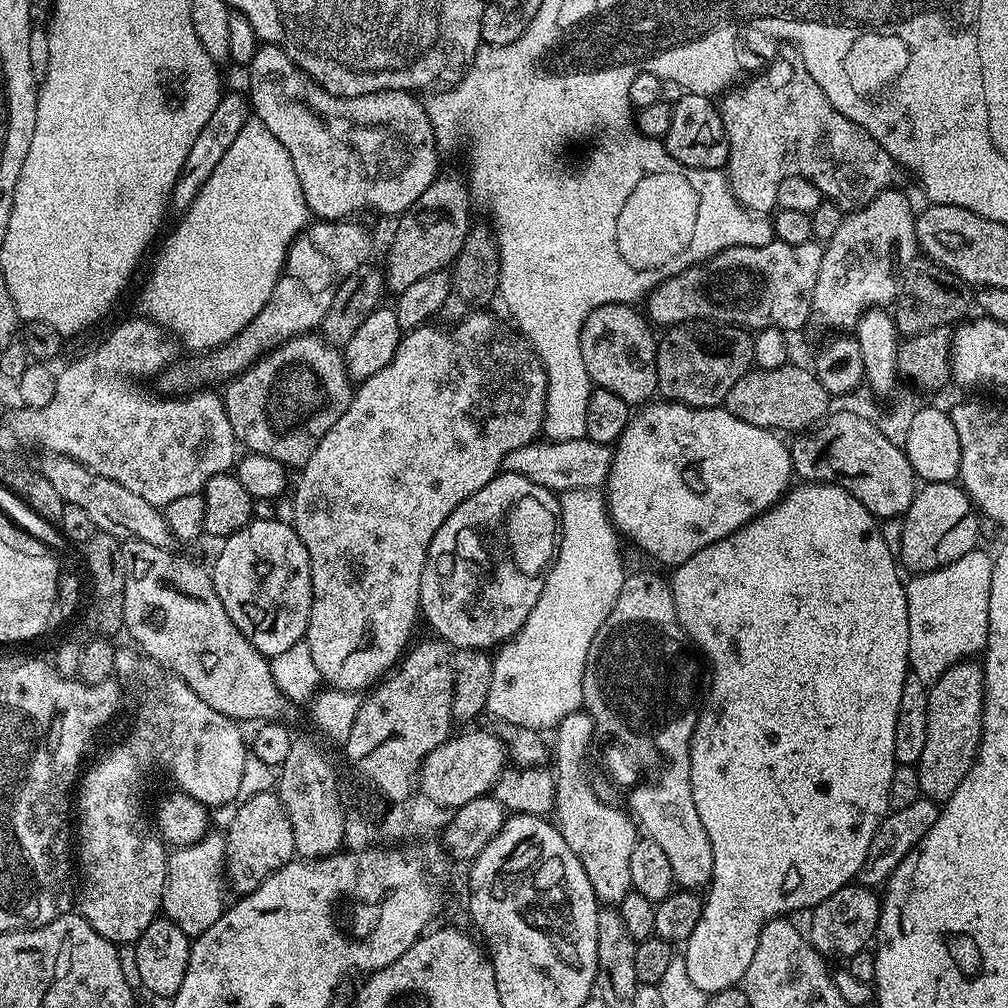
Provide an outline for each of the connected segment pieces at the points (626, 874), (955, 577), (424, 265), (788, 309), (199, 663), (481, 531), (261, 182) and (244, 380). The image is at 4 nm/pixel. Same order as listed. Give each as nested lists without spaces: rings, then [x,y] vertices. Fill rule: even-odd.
[[[583,710],[566,714],[566,718],[562,718],[562,722],[556,725],[554,735],[554,823],[560,829],[562,838],[566,838],[566,846],[570,846],[578,862],[582,862],[582,870],[586,870],[586,878],[590,878],[590,886],[594,886],[597,901],[604,906],[619,906],[622,898],[626,898],[626,894],[633,891],[630,882],[630,850],[634,850],[638,839],[637,825],[633,817],[631,820],[622,809],[600,800],[599,794],[592,789],[592,784],[588,781],[588,772],[584,769],[584,755],[592,744],[592,736],[594,737],[591,716]]]
[[[975,548],[970,554],[963,555],[962,558],[958,558],[957,562],[952,562],[948,566],[939,568],[938,570],[917,573],[913,575],[908,580],[905,585],[905,592],[907,594],[907,626],[909,627],[910,641],[907,647],[907,658],[908,666],[911,675],[918,677],[926,685],[932,685],[936,682],[937,678],[942,675],[946,670],[950,668],[951,665],[957,664],[962,659],[967,659],[981,653],[984,648],[987,647],[988,643],[988,626],[989,626],[989,598],[990,598],[990,586],[993,582],[993,566],[994,560],[993,557],[980,552],[981,549]]]
[[[437,175],[436,179],[422,190],[422,198],[400,213],[395,221],[396,233],[388,248],[388,265],[383,265],[384,282],[387,291],[399,294],[431,272],[443,272],[456,263],[456,255],[468,237],[468,204],[470,193],[463,175]]]
[[[773,238],[761,248],[754,246],[734,246],[714,254],[702,264],[693,264],[676,276],[670,277],[648,293],[646,316],[653,325],[671,326],[685,324],[691,320],[710,320],[714,324],[731,324],[745,330],[781,328],[795,334],[807,320],[813,319],[812,299],[814,282],[818,282],[818,270],[822,270],[824,244],[813,239],[801,244],[787,244]]]
[[[126,540],[121,543],[122,566],[126,574],[126,590],[124,591],[124,626],[123,631],[133,645],[143,655],[167,668],[177,676],[206,706],[218,710],[218,714],[226,714],[237,722],[256,720],[255,722],[276,722],[290,707],[287,696],[281,692],[274,682],[272,665],[269,657],[263,656],[250,641],[230,622],[230,614],[222,606],[218,598],[218,590],[214,590],[214,582],[209,569],[199,568],[192,560],[184,556],[175,556],[168,548],[150,546],[150,542]]]
[[[501,471],[482,490],[478,490],[466,502],[462,502],[452,513],[446,522],[434,534],[430,542],[430,550],[426,554],[426,566],[422,570],[422,586],[420,587],[420,616],[433,628],[435,635],[453,649],[479,648],[492,650],[497,646],[508,643],[519,628],[526,622],[530,610],[534,610],[538,581],[545,575],[546,569],[554,559],[554,496],[548,489],[530,482],[530,478],[522,478],[513,472]]]
[[[249,118],[246,126],[242,126],[242,134],[238,134],[238,138],[234,138],[230,150],[226,150],[222,162],[218,162],[218,166],[214,170],[214,174],[210,174],[206,186],[202,186],[198,198],[194,198],[188,211],[177,220],[180,221],[177,222],[176,229],[165,238],[164,245],[161,246],[160,253],[156,256],[156,269],[153,270],[152,277],[149,278],[148,285],[145,286],[144,293],[140,296],[140,308],[144,311],[141,313],[147,319],[154,321],[157,326],[175,337],[183,347],[185,344],[186,347],[192,348],[188,350],[200,354],[234,339],[255,318],[258,310],[262,310],[262,306],[266,306],[280,273],[284,271],[284,259],[288,257],[288,247],[295,242],[296,235],[308,227],[310,213],[306,198],[302,194],[302,186],[298,182],[298,174],[294,174],[294,162],[290,162],[290,154],[286,154],[286,146],[282,146],[282,142],[278,142],[278,138],[274,138],[274,134],[270,134],[270,130],[266,130],[262,121]]]
[[[316,334],[294,336],[256,360],[240,376],[234,376],[222,388],[224,409],[230,418],[237,441],[244,444],[249,453],[257,452],[274,458],[288,470],[299,470],[314,454],[318,442],[342,418],[346,406],[350,406],[354,391],[353,381],[348,378],[344,358],[339,348],[333,348],[327,340]]]

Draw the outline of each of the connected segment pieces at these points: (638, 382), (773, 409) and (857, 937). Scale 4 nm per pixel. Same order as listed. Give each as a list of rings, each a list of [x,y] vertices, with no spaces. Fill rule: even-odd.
[[[631,303],[607,304],[598,306],[586,318],[582,326],[582,359],[586,361],[586,374],[590,374],[593,385],[597,388],[610,390],[610,394],[618,394],[630,406],[644,406],[657,395],[656,383],[658,370],[656,369],[657,337],[652,337],[653,325],[643,315],[635,312]]]
[[[789,362],[778,366],[778,370],[753,367],[746,374],[742,374],[742,378],[734,382],[730,394],[726,394],[722,406],[727,412],[734,414],[734,418],[750,422],[750,426],[779,430],[781,433],[803,434],[815,428],[829,415],[828,403],[828,392],[815,371],[811,367],[799,368],[795,362]]]
[[[859,882],[839,888],[818,907],[811,909],[812,921],[806,927],[806,935],[817,952],[825,958],[841,956],[847,958],[865,951],[873,943],[876,928],[880,924],[881,897],[871,888]],[[869,943],[869,945],[868,945]]]

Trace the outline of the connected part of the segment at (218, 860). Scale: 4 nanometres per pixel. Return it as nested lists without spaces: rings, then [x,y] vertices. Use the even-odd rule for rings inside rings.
[[[209,831],[198,842],[184,848],[176,848],[168,857],[168,877],[164,887],[162,912],[173,920],[182,931],[195,938],[201,936],[224,913],[226,899],[226,873],[224,861],[228,858],[228,846],[223,835]]]

